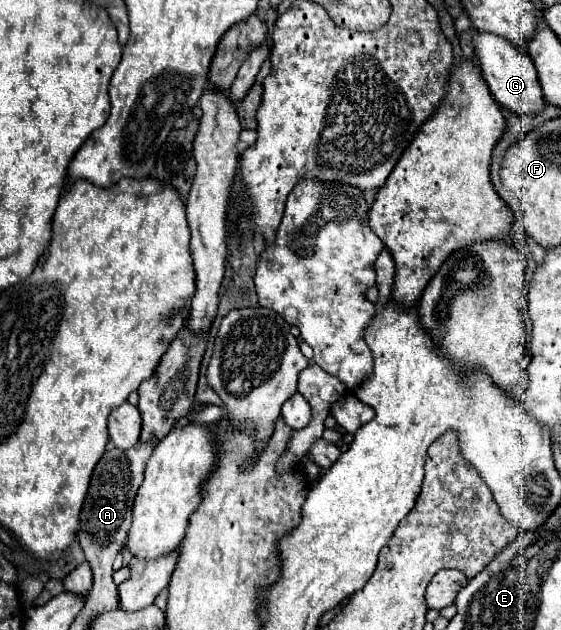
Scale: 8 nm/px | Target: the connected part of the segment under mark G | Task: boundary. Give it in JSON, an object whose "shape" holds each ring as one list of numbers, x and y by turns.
{"shape":[[477,33,473,37,473,45,475,45,475,55,485,75,485,81,501,107,525,117,533,117,543,111,543,105,545,105,543,91,537,79,535,65,527,55,521,55,521,51,513,47,513,43,505,41,503,37,495,37,493,33]]}

